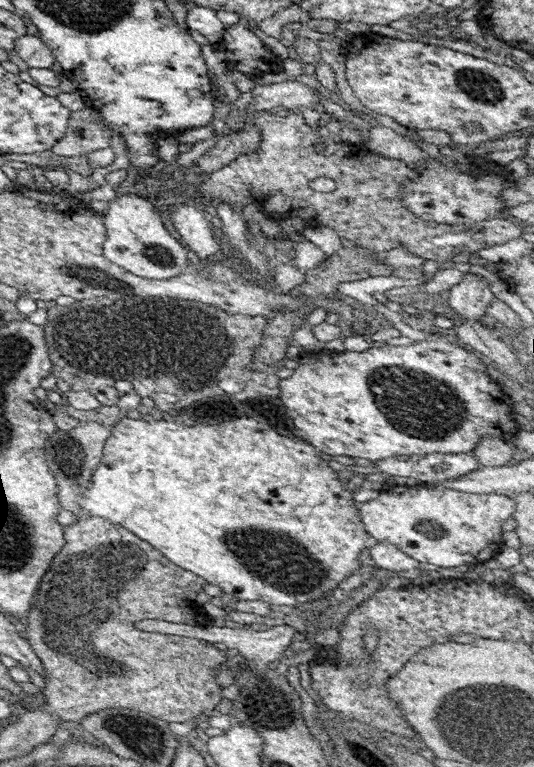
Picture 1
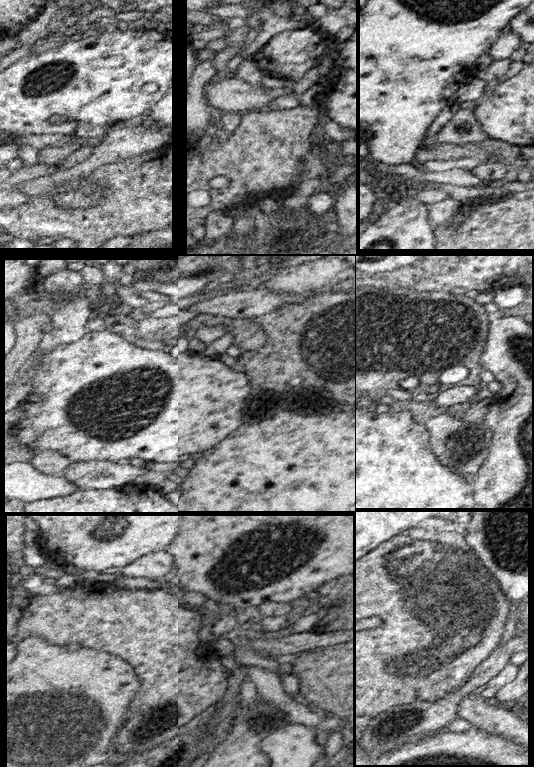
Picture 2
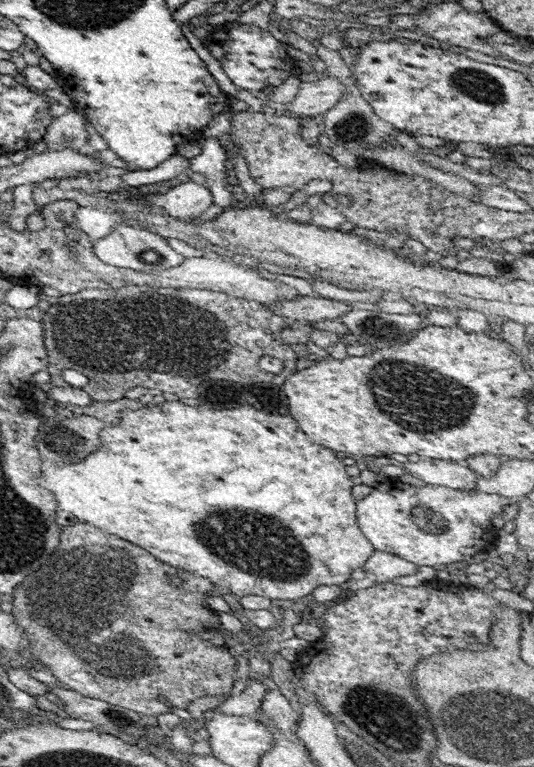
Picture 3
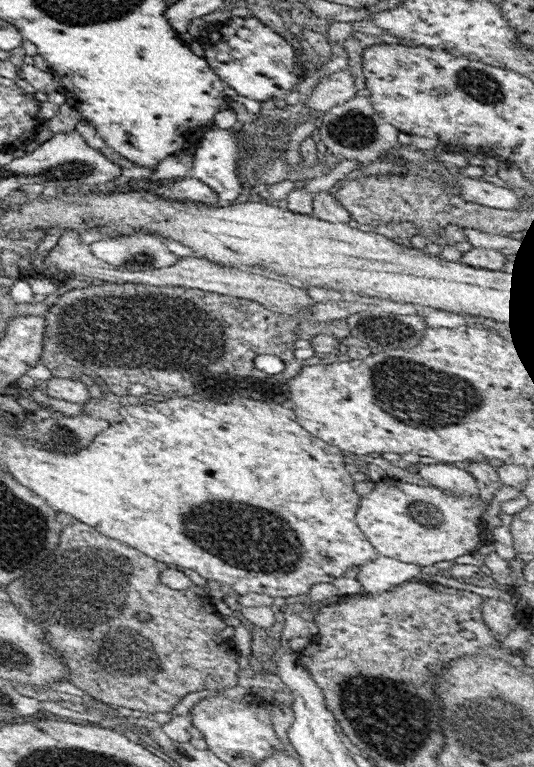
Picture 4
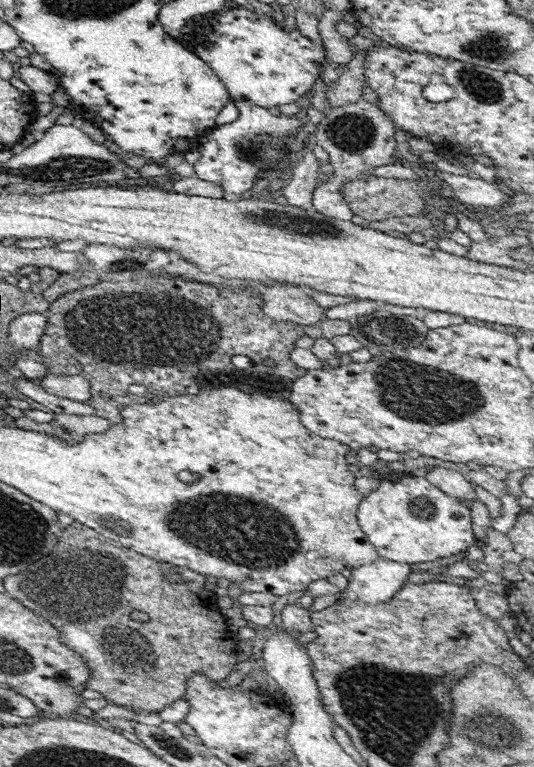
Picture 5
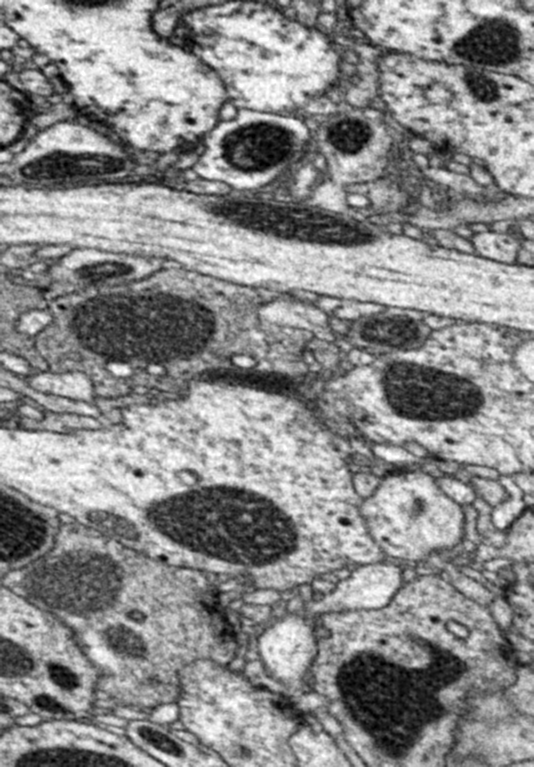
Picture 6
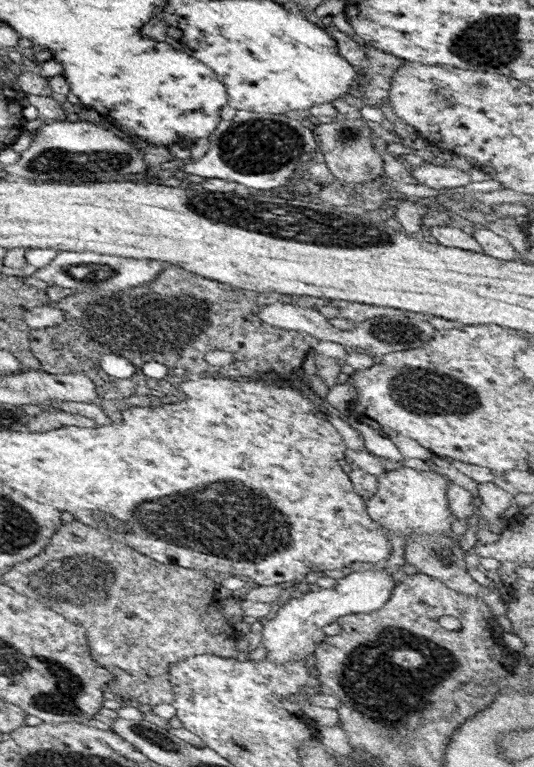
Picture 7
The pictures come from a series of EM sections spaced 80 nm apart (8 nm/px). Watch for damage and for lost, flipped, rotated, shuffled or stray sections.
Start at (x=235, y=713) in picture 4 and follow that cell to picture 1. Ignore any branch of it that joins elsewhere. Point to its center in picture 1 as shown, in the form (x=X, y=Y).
(x=238, y=750)

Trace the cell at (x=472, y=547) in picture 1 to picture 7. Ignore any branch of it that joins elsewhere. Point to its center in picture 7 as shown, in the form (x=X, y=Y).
(x=408, y=501)

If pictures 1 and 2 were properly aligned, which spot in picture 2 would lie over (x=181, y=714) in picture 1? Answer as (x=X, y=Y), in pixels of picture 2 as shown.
(x=348, y=718)

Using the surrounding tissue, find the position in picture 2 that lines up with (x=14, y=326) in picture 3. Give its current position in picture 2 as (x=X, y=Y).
(x=517, y=323)

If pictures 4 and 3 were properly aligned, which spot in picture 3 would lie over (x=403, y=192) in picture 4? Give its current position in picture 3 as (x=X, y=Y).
(x=403, y=192)

